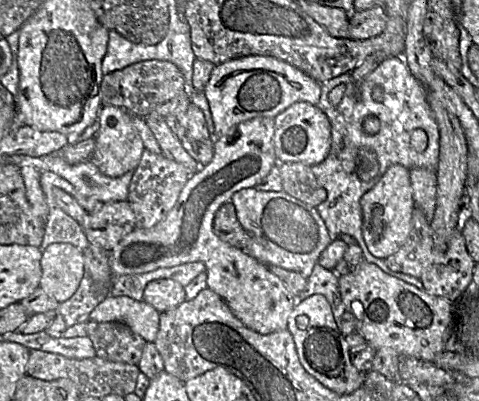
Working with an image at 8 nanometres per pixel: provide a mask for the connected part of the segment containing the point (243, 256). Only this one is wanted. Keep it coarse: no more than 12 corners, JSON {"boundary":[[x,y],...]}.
{"boundary":[[274,118],[213,137],[175,206],[111,250],[115,276],[202,262],[248,328],[287,329],[297,298],[213,230],[278,164]]}

